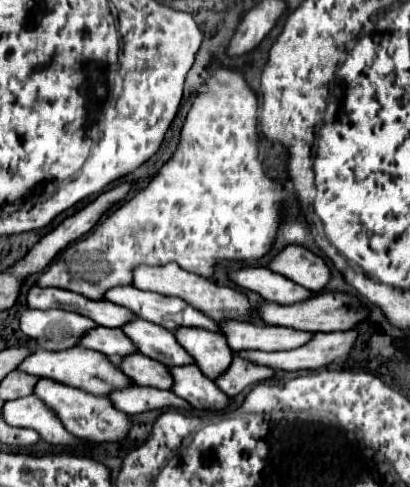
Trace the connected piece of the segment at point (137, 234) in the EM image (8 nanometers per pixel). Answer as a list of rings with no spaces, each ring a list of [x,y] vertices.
[[[214,69],[212,77],[208,79],[208,83],[202,87],[202,91],[198,93],[192,109],[188,111],[188,117],[186,117],[186,123],[182,127],[182,133],[180,133],[180,145],[174,153],[174,157],[158,171],[158,175],[148,183],[146,189],[138,191],[136,197],[132,197],[128,203],[124,203],[116,213],[112,213],[100,227],[96,227],[88,237],[68,245],[38,277],[36,277],[36,283],[40,287],[60,287],[60,289],[68,289],[68,291],[74,291],[74,293],[80,293],[88,299],[102,299],[102,293],[104,289],[110,289],[110,287],[116,287],[116,285],[130,285],[130,273],[134,269],[134,265],[140,265],[140,263],[146,263],[146,265],[166,265],[170,261],[178,263],[182,269],[186,271],[192,271],[192,273],[198,273],[202,277],[210,277],[218,259],[226,259],[226,261],[256,261],[260,257],[264,257],[270,247],[272,247],[272,241],[276,237],[276,229],[278,229],[278,223],[280,223],[280,203],[282,199],[285,199],[285,195],[288,189],[285,184],[276,184],[274,181],[270,181],[266,175],[264,175],[264,167],[258,159],[258,133],[256,133],[256,113],[258,113],[258,101],[256,101],[256,95],[254,91],[246,85],[244,77],[236,71],[228,71],[228,69]]]

